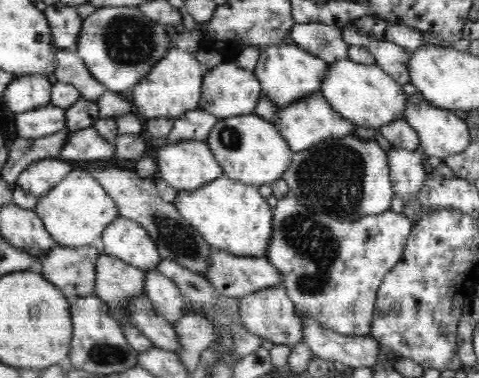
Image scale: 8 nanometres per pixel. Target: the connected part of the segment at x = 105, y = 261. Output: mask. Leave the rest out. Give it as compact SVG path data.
M106 254L99 256L95 270L93 293L107 305L114 319L129 321L126 305L145 294L145 270Z

